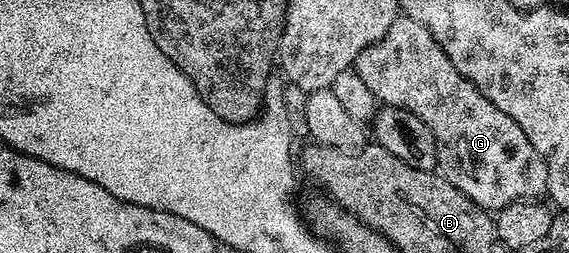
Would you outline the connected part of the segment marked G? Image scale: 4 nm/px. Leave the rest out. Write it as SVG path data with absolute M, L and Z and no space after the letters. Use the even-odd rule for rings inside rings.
M397 16L383 39L360 52L354 68L358 75L362 75L366 87L374 91L380 105L408 109L430 127L436 144L439 172L474 203L489 211L499 211L515 201L531 201L547 194L546 163L542 155L534 151L534 143L526 139L526 131L522 131L506 111L498 111L498 107L494 107L494 103L490 103L490 99L470 83L470 79L460 74L458 67L446 59L446 51L438 47L437 40L417 20Z

